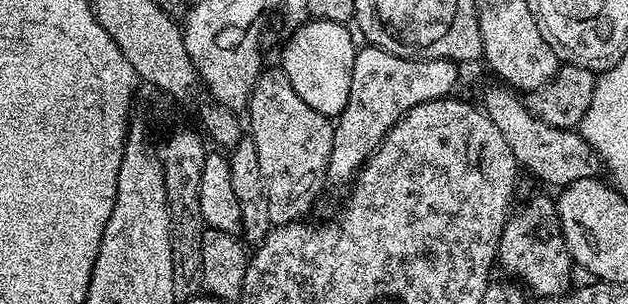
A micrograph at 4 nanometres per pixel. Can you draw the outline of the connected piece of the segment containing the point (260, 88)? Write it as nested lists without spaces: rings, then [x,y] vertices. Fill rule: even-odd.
[[[280,67],[262,68],[249,96],[248,113],[247,129],[259,155],[259,172],[263,174],[267,208],[274,226],[300,221],[320,195],[321,185],[326,184],[334,122],[299,99],[295,87],[291,87],[291,79],[287,79]]]

